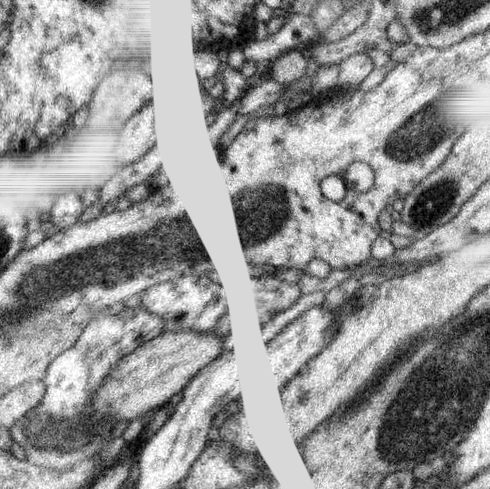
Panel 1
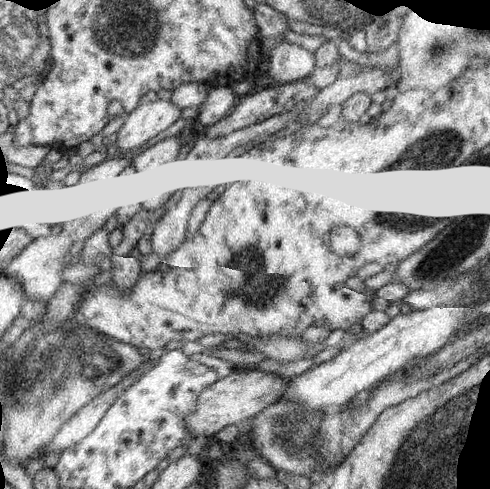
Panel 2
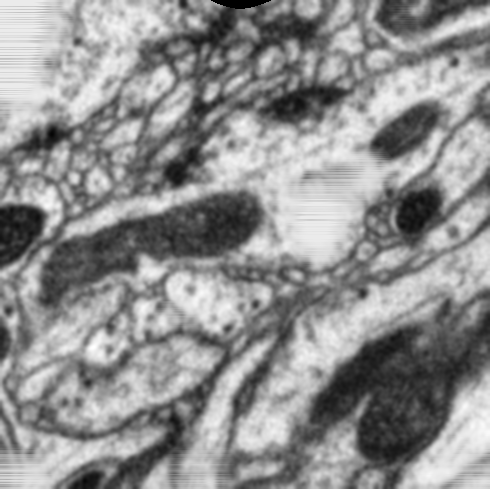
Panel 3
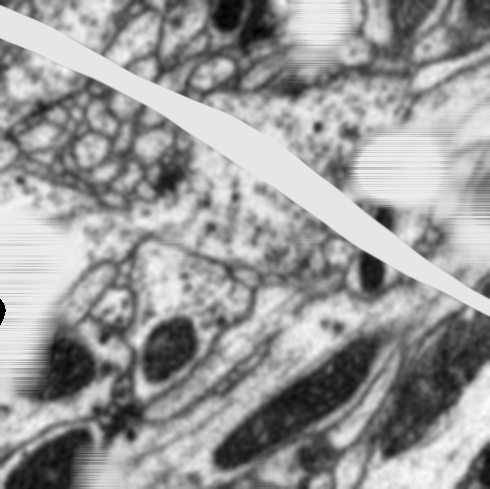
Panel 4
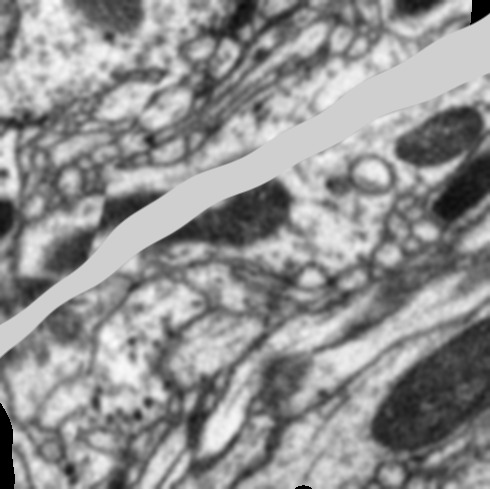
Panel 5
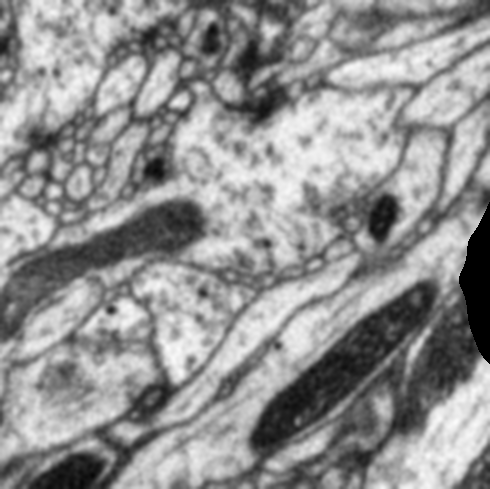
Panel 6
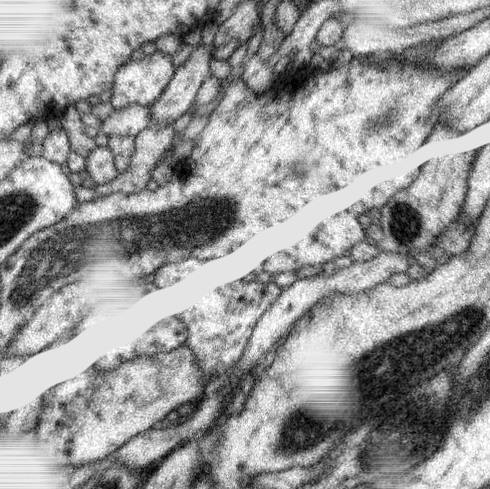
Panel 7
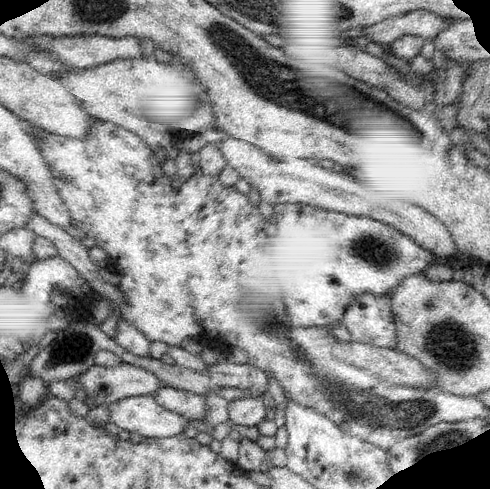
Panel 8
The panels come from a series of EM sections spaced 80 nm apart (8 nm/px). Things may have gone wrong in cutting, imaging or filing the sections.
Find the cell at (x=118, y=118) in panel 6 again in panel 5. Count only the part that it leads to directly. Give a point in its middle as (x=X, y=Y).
(x=77, y=146)

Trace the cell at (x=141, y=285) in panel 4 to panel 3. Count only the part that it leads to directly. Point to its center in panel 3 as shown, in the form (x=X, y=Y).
(x=219, y=308)

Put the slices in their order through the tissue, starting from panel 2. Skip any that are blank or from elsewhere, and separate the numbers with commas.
2, 5, 1, 3, 7, 6, 8, 4

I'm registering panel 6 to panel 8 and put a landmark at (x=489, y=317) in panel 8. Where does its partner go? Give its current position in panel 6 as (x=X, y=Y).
(x=75, y=421)

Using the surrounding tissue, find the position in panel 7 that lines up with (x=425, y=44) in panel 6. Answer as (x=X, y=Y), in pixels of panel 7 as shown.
(x=455, y=33)

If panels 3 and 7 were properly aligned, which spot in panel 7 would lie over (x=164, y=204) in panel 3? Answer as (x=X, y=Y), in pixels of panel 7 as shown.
(x=164, y=203)

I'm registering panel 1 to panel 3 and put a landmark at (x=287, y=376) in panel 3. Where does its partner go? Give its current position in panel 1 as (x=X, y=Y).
(x=312, y=379)

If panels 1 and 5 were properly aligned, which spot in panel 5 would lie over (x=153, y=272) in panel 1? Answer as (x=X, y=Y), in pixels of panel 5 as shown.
(x=191, y=251)

